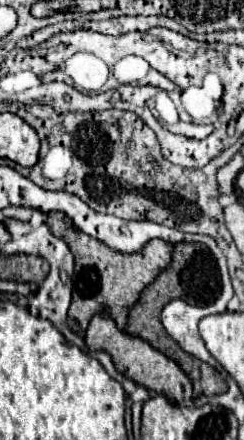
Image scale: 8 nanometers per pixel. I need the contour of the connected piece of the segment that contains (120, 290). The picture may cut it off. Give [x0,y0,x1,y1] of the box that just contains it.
[48,213,172,335]

